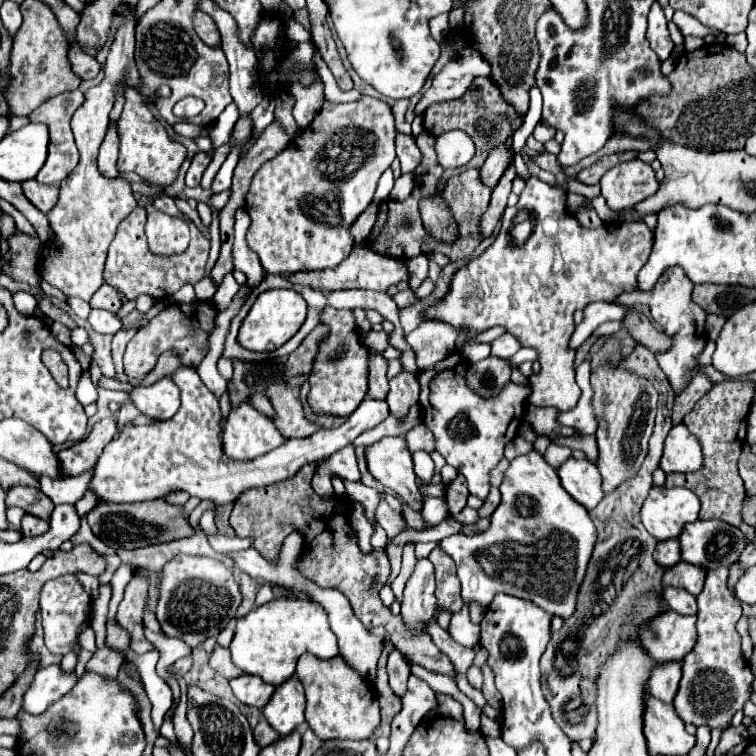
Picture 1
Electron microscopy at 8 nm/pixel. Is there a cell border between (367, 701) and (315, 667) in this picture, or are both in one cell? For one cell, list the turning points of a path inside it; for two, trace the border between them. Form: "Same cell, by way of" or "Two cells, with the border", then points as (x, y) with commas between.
Same cell, by way of (364, 703), (354, 701), (335, 692)

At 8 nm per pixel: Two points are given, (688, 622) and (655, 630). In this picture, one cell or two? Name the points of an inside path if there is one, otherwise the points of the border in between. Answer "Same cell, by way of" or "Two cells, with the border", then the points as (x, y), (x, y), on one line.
Same cell, by way of (667, 642)

